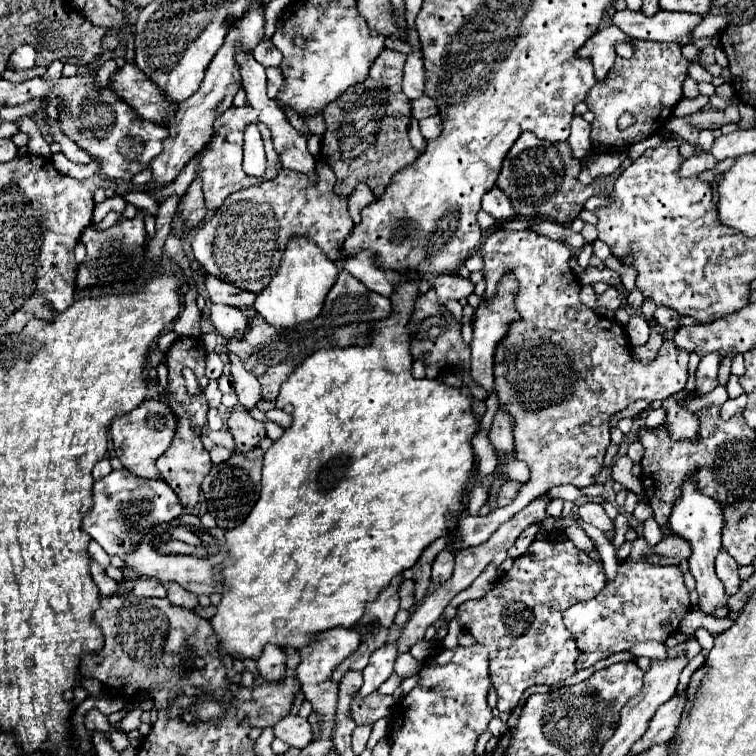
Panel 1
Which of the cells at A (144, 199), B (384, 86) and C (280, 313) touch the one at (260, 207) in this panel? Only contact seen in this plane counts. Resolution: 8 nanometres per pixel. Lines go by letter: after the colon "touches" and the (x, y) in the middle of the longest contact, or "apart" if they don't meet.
A: apart
B: touches (335, 177)
C: touches (283, 256)

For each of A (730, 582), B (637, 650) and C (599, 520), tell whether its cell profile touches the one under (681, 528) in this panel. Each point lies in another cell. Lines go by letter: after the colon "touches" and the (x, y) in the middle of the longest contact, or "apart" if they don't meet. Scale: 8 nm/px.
A: touches (717, 574)
B: apart
C: apart

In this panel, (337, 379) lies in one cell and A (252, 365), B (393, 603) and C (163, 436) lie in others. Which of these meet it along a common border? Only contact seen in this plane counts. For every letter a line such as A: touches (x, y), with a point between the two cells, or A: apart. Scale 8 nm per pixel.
A: touches (337, 346)
B: touches (376, 597)
C: apart

